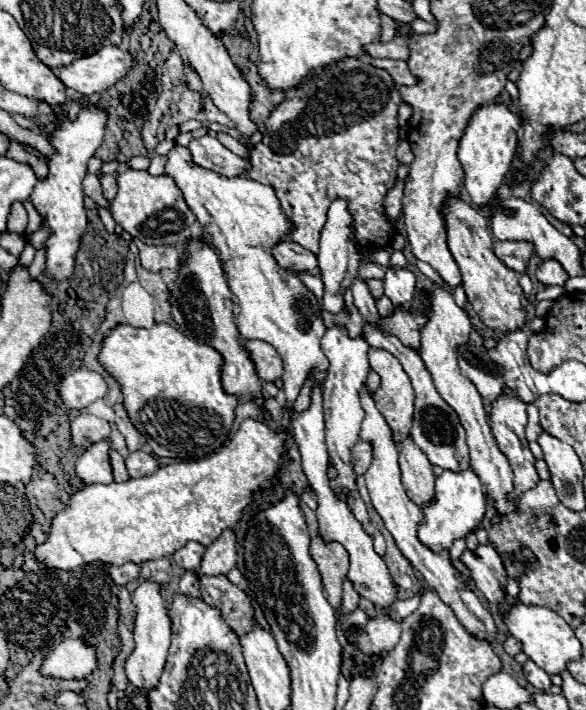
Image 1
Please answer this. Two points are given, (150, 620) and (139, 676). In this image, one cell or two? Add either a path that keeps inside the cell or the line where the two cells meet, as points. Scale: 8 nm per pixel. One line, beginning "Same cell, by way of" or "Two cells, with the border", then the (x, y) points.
Same cell, by way of (144, 639), (136, 667)

